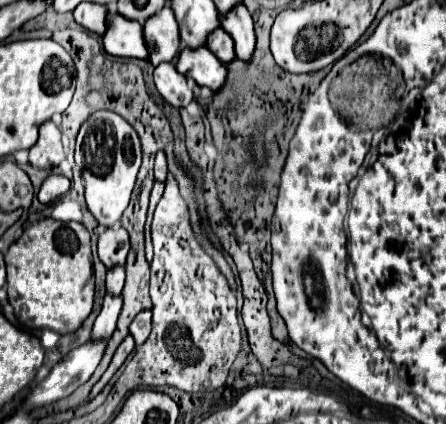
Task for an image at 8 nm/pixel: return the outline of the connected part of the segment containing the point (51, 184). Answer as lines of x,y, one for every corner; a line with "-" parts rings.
50,175
44,181
44,201
54,201
62,197
70,189
70,181
64,175

